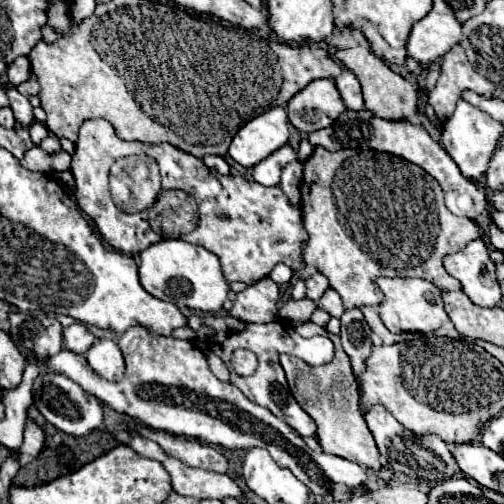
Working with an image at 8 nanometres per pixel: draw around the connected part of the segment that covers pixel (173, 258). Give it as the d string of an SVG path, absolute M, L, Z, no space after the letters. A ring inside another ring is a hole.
M180 238L176 240L160 240L158 244L152 244L150 248L142 250L138 254L138 278L142 288L166 302L172 302L176 306L186 306L192 310L200 310L206 314L222 310L222 304L228 300L228 282L222 276L220 260L210 250L188 244Z

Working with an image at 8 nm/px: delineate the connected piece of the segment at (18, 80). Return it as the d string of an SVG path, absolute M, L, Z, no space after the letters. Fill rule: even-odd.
M27 56L16 58L7 68L7 76L9 82L14 86L18 86L30 78L31 68L30 61Z

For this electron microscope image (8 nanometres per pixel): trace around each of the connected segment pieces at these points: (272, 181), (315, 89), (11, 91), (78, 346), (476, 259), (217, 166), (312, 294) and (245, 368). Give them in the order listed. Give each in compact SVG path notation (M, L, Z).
M288 144L282 146L280 150L276 150L274 154L270 154L266 160L258 162L252 168L252 180L262 184L262 186L278 186L280 184L280 172L286 164L290 164L292 160L298 160L298 154L294 148L290 148Z
M312 80L286 104L286 114L296 130L312 134L328 128L346 110L334 80Z
M8 88L6 90L8 98L10 98L10 108L14 112L14 118L20 126L30 126L34 122L34 116L32 116L32 106L28 102L26 96L22 96L16 88Z
M80 322L68 326L64 332L62 332L62 342L64 342L64 348L70 350L70 352L78 352L78 354L84 354L92 344L94 344L94 336L92 332L88 332L88 328Z
M480 238L470 242L464 250L446 256L444 268L462 284L464 294L476 306L500 306L502 292L496 280L496 266Z
M204 156L202 162L204 162L210 170L216 170L218 174L228 174L228 172L230 172L230 166L228 166L226 160L220 158L220 156Z
M312 272L306 278L306 296L308 298L320 298L328 290L328 280L320 272Z
M236 350L232 356L232 366L234 366L236 374L240 374L240 376L250 376L250 372L256 370L256 364L258 364L256 356L250 354L248 350Z

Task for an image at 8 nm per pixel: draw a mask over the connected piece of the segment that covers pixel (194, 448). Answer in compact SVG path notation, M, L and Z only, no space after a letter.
M138 426L138 432L150 440L158 442L168 456L180 460L186 466L202 468L202 470L210 470L210 472L226 472L226 468L228 468L226 458L208 444L200 444L194 440L182 442L182 440L174 438L172 434L156 432L156 430L150 430L144 426Z

